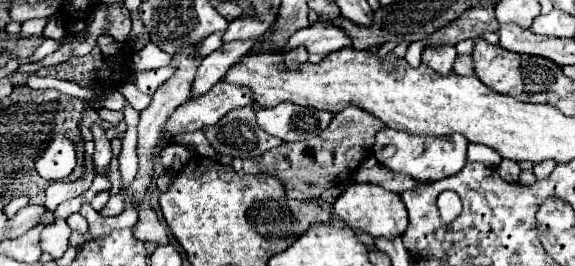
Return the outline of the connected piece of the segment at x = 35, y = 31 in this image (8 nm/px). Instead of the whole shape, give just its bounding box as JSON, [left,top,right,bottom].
[20,19,46,39]

